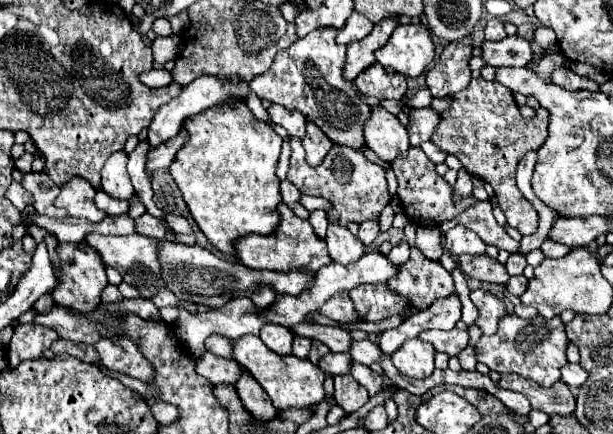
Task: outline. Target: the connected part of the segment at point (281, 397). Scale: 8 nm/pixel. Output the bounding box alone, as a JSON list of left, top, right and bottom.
[233,336,325,410]

